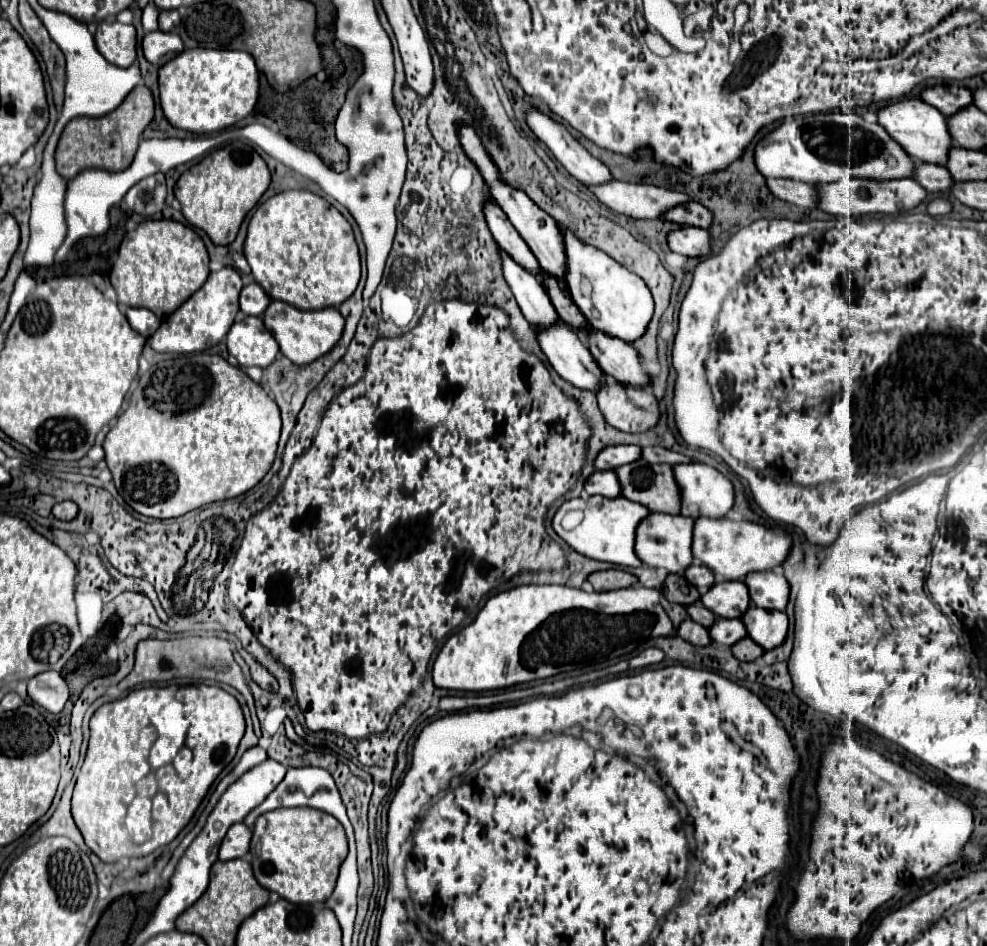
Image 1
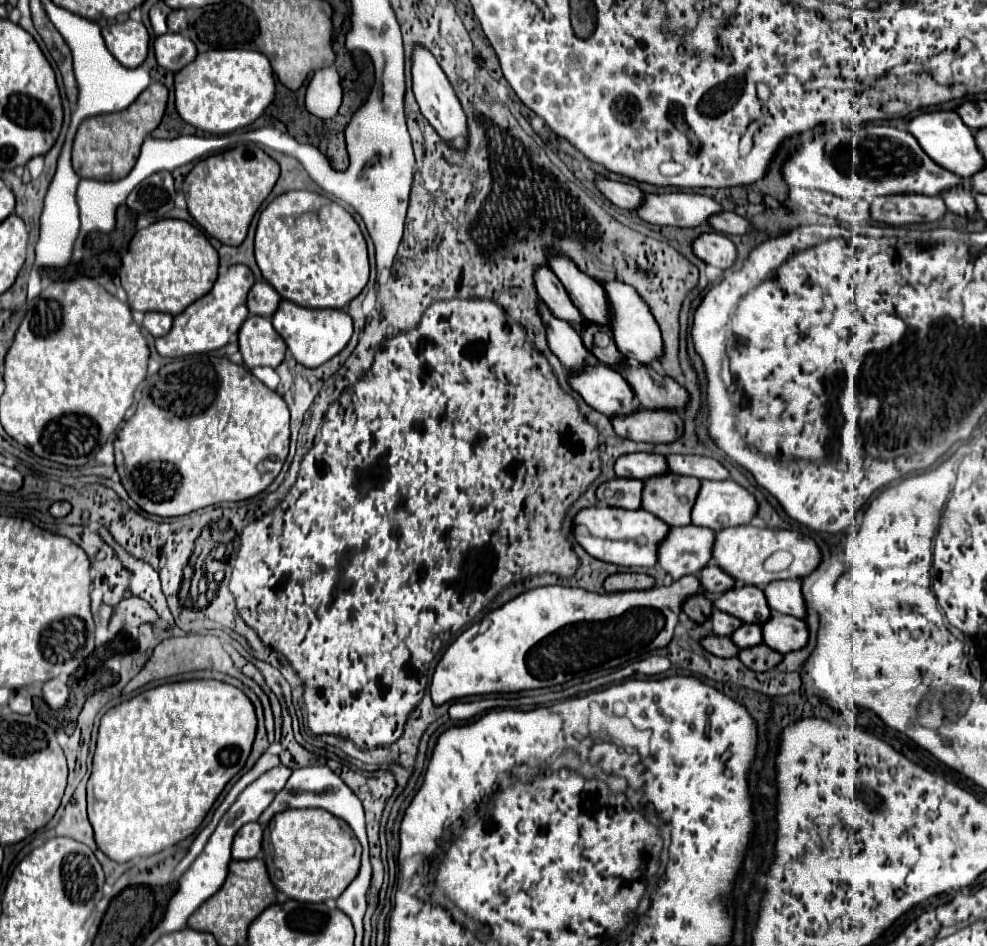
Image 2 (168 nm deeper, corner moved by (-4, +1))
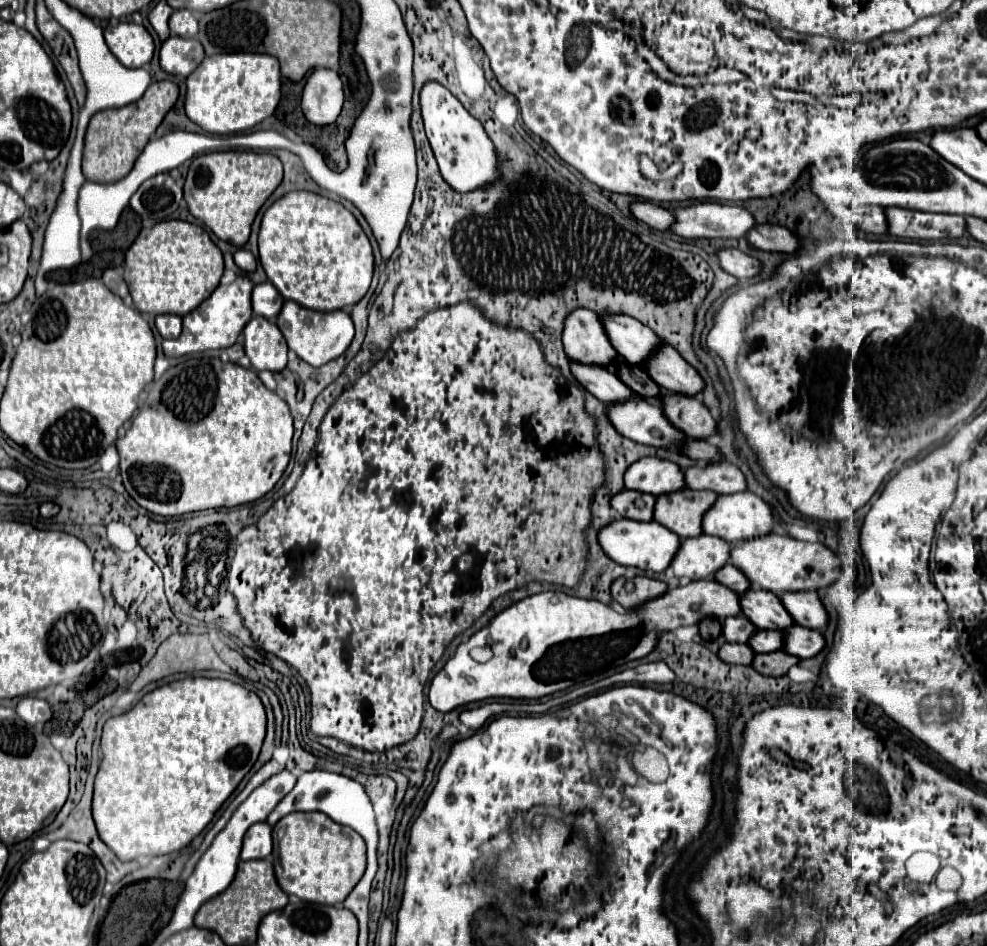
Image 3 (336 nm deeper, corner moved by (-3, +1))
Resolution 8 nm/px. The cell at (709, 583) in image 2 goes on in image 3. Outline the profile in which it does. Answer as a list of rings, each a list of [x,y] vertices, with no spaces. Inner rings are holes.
[[[727,563],[721,571],[717,571],[717,573],[715,573],[715,579],[717,579],[719,583],[723,583],[725,587],[733,589],[733,591],[739,593],[739,595],[743,595],[743,593],[751,587],[751,583],[749,583],[749,579],[745,577],[745,573],[741,573],[741,569],[737,569],[733,563]]]

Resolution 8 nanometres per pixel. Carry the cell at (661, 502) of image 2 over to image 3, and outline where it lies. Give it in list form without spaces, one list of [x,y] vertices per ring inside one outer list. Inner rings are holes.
[[[683,489],[671,495],[657,497],[655,503],[655,521],[677,533],[681,539],[703,535],[703,515],[717,501],[717,493],[713,491],[693,491]]]

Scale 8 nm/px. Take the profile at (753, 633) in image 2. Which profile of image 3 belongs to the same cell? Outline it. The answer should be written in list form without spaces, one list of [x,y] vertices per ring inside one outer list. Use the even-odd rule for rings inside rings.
[[[757,631],[751,637],[749,645],[755,653],[773,653],[783,649],[783,641],[785,641],[783,631]]]

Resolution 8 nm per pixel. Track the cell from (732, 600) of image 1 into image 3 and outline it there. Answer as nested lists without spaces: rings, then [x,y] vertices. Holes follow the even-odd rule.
[[[749,589],[741,595],[741,609],[743,615],[757,627],[757,629],[787,629],[795,621],[781,603],[781,599],[771,591],[753,591]]]

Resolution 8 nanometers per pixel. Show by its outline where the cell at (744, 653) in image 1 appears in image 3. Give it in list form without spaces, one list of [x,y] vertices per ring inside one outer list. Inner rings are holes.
[[[775,651],[775,653],[765,653],[765,655],[757,655],[753,659],[753,667],[761,673],[761,675],[771,675],[771,677],[783,677],[787,675],[787,671],[797,665],[799,659],[785,653],[785,651]]]

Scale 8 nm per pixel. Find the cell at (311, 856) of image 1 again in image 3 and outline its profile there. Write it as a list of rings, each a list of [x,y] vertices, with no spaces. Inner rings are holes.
[[[291,813],[283,821],[287,821],[287,829],[279,841],[279,857],[275,859],[275,875],[281,889],[309,903],[343,903],[367,867],[361,835],[345,825],[337,825],[325,813]]]

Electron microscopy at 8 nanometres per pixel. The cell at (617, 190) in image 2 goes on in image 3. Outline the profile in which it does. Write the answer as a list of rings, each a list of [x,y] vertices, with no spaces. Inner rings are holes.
[[[649,201],[633,203],[633,205],[631,205],[631,213],[633,213],[639,221],[647,223],[649,227],[653,227],[653,229],[657,229],[657,231],[669,231],[671,225],[675,223],[675,217],[673,217],[671,211],[655,205],[655,203],[649,203]]]

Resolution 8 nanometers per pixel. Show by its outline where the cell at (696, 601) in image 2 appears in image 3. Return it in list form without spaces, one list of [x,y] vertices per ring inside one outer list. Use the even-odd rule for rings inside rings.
[[[703,619],[701,623],[699,623],[699,629],[701,629],[701,637],[705,639],[705,641],[713,641],[713,639],[717,639],[723,631],[723,627],[721,627],[721,623],[717,621],[717,619]]]

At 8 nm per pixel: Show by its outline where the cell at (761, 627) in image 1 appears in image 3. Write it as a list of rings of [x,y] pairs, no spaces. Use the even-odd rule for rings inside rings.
[[[793,625],[785,629],[785,651],[789,655],[795,655],[799,659],[811,659],[825,647],[825,637],[821,631],[805,629],[799,625]]]

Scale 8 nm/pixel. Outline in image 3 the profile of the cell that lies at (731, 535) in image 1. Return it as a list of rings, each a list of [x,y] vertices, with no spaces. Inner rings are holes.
[[[765,535],[731,545],[731,563],[751,581],[751,589],[769,589],[775,595],[787,591],[819,591],[841,577],[841,559],[823,543],[807,543],[789,535]]]

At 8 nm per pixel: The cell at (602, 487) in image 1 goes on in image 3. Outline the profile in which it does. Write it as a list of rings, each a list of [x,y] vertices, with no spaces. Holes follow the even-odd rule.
[[[621,491],[611,499],[611,507],[615,509],[617,515],[625,519],[635,519],[635,521],[651,521],[653,519],[653,507],[655,507],[655,497],[637,493],[637,491]]]

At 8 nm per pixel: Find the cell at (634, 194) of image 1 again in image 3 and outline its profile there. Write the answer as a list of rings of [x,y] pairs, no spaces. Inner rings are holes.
[[[693,203],[689,207],[681,207],[681,209],[673,209],[675,213],[675,225],[673,225],[673,233],[687,237],[687,239],[739,239],[745,237],[753,225],[757,225],[757,221],[753,219],[753,215],[739,207],[739,205],[721,205],[721,203]]]

